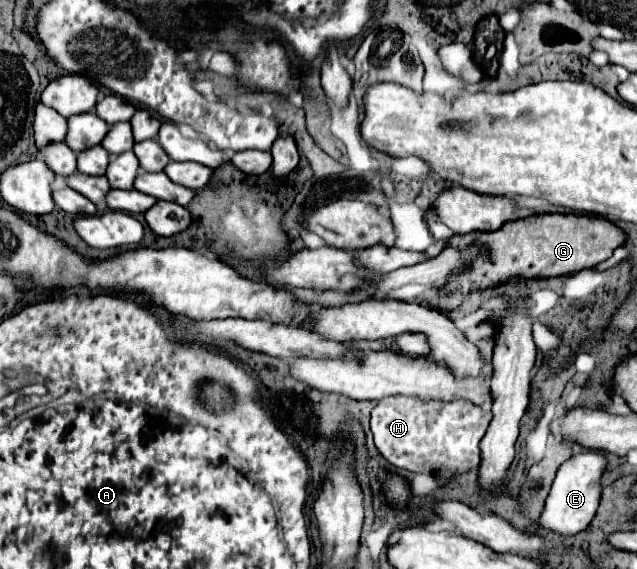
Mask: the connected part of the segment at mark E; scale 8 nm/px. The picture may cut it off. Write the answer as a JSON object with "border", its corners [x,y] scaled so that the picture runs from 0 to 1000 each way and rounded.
{"border":[[[918,789],[909,800],[900,800],[893,810],[887,810],[874,828],[874,838],[856,880],[852,902],[846,909],[846,926],[862,930],[881,944],[900,944],[909,933],[922,930],[940,888],[947,828],[950,828],[950,807],[928,789]]]}

